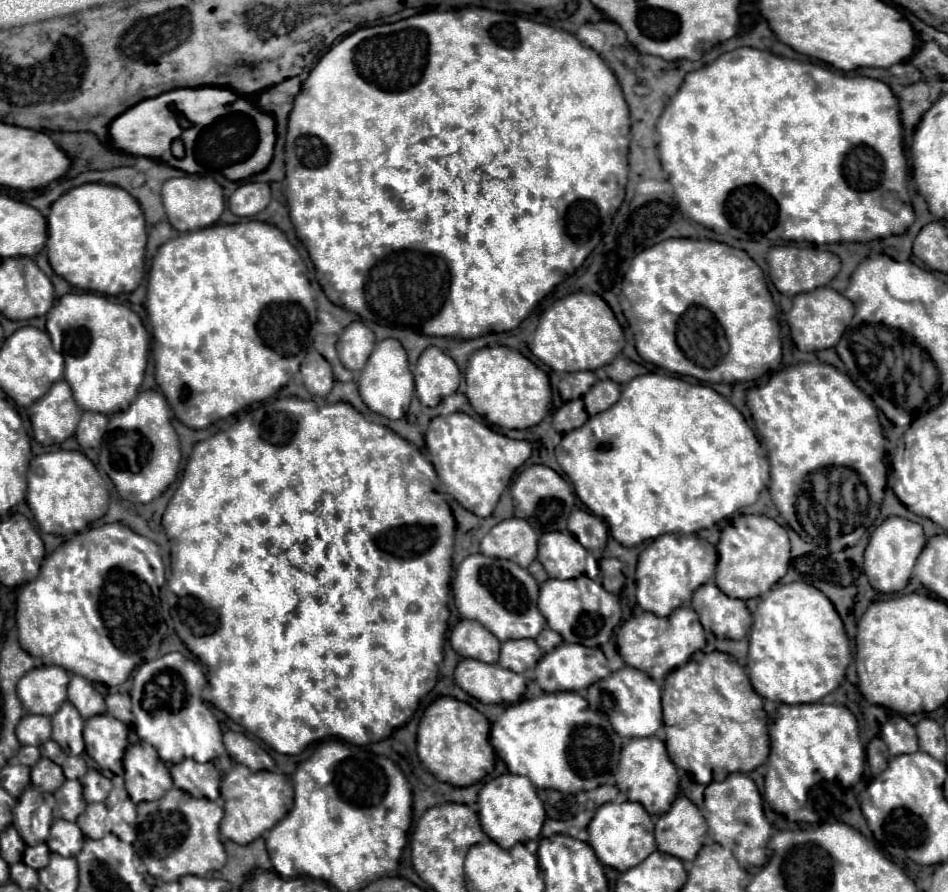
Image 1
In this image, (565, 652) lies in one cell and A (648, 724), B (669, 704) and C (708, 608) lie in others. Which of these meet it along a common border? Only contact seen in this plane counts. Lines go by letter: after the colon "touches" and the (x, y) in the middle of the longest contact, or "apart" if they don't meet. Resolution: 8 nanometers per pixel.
A: touches (597, 681)
B: apart
C: apart

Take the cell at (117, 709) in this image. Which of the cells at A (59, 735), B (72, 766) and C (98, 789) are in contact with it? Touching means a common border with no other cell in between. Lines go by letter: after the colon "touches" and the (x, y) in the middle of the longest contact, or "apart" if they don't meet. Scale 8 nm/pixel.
A: apart
B: apart
C: apart

